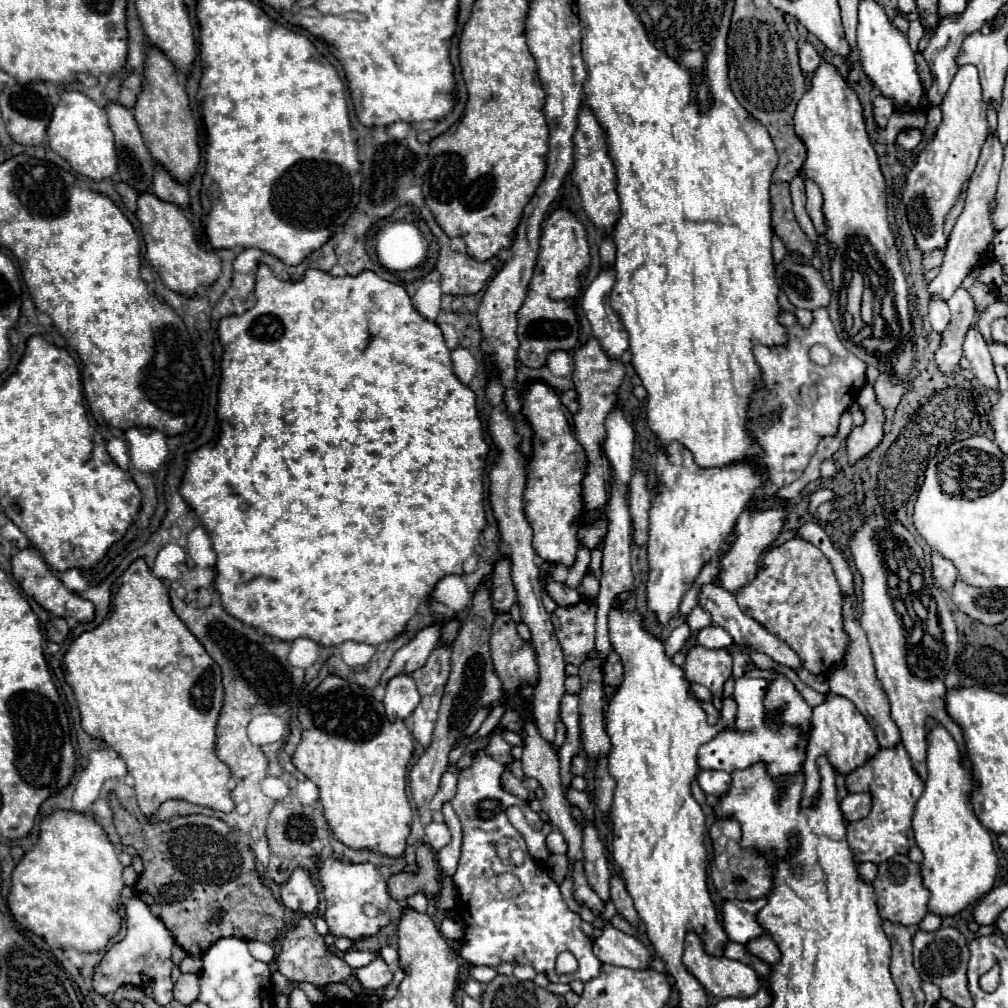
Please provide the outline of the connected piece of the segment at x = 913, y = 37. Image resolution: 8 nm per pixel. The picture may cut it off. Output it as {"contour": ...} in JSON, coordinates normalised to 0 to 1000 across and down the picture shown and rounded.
{"contour":[[[912,20],[902,23],[901,36],[901,42],[906,52],[913,52],[911,43],[917,37],[917,28]]]}

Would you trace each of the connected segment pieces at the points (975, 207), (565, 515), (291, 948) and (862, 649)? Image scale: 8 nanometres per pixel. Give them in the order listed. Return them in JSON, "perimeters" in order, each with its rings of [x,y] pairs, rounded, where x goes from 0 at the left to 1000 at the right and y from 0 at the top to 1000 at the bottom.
{"perimeters":[[[[982,131],[982,135],[978,137],[978,143],[974,147],[970,165],[962,177],[962,185],[960,185],[960,196],[958,196],[958,204],[956,210],[952,212],[940,244],[938,244],[938,254],[937,254],[937,262],[931,270],[931,274],[921,282],[921,290],[929,296],[940,298],[946,288],[952,284],[952,280],[960,274],[960,266],[968,264],[980,250],[984,236],[986,236],[986,228],[982,222],[982,212],[980,212],[980,202],[984,200],[986,192],[988,192],[988,179],[992,175],[992,167],[994,167],[994,155],[996,155],[996,145],[992,143],[990,135],[986,131]]],[[[530,379],[516,389],[520,413],[530,427],[530,448],[524,458],[524,478],[520,486],[520,510],[530,526],[532,550],[548,560],[567,562],[573,546],[573,522],[577,508],[577,474],[583,462],[581,448],[569,433],[569,423],[562,403],[540,379]]],[[[300,909],[296,917],[282,927],[278,935],[278,944],[274,948],[274,956],[276,956],[276,964],[282,966],[286,972],[308,974],[315,980],[321,980],[331,974],[341,974],[349,966],[349,960],[323,938],[321,929],[313,925],[312,915],[306,909]]],[[[839,593],[837,595],[837,625],[843,631],[843,641],[841,641],[841,647],[837,651],[839,661],[829,663],[829,665],[823,667],[823,673],[821,673],[823,688],[837,690],[851,702],[851,706],[867,722],[873,742],[887,742],[889,738],[893,738],[893,724],[889,722],[889,716],[883,710],[881,690],[877,690],[877,685],[873,683],[873,677],[869,675],[869,665],[867,665],[867,659],[865,659],[865,649],[863,649],[863,643],[861,643],[861,635],[859,635],[857,625],[853,623],[853,615],[851,615],[849,593]]]]}

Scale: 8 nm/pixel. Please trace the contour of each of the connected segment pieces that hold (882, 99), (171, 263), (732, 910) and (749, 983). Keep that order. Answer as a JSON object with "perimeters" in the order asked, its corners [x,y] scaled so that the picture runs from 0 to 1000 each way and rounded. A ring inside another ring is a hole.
{"perimeters":[[[[869,95],[867,97],[867,115],[869,115],[869,121],[873,125],[879,125],[879,117],[889,109],[885,97],[879,97],[879,95]]],[[[141,192],[137,196],[137,218],[145,240],[145,256],[167,288],[190,296],[198,284],[208,284],[218,276],[220,264],[216,252],[204,252],[204,248],[196,244],[192,226],[177,204],[161,200],[151,192]]],[[[762,889],[750,893],[750,895],[734,895],[734,893],[722,893],[718,897],[718,923],[724,929],[726,935],[742,937],[750,929],[756,929],[760,923],[752,915],[752,905],[762,895]]],[[[690,925],[681,927],[681,933],[679,933],[679,956],[692,970],[692,974],[698,978],[698,982],[702,986],[706,986],[710,992],[724,990],[724,988],[740,990],[740,988],[750,986],[752,980],[756,978],[756,972],[752,970],[752,966],[742,956],[732,954],[732,952],[724,952],[724,950],[718,950],[718,948],[712,950],[712,948],[700,946],[698,944],[698,933]]]]}

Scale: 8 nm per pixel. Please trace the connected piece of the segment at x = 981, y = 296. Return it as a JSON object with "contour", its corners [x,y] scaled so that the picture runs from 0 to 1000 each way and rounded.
{"contour":[[[966,280],[962,286],[960,286],[960,292],[968,304],[968,310],[976,310],[982,302],[986,302],[990,298],[990,290],[986,284],[980,284],[976,280]]]}

